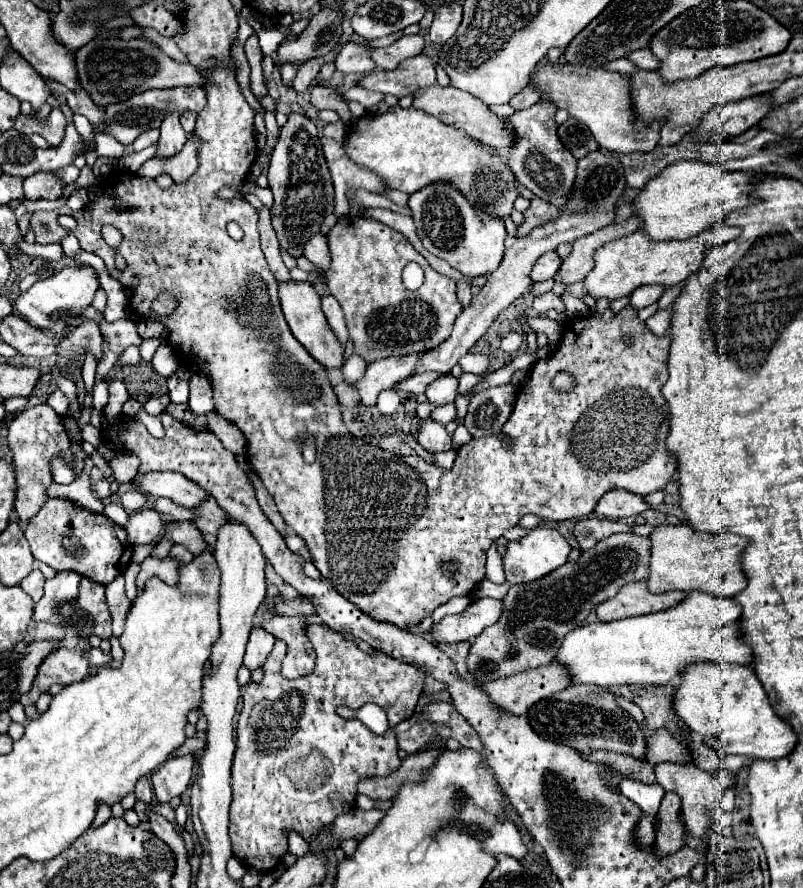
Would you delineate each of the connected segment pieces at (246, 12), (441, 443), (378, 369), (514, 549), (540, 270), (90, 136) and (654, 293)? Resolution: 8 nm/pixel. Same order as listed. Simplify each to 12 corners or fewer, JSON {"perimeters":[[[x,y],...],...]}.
{"perimeters":[[[248,5],[242,15],[256,31],[263,55],[281,65],[276,54],[284,33],[277,28],[262,27],[252,17]],[[426,419],[418,443],[430,453],[452,449],[442,425]],[[422,353],[386,357],[366,367],[358,389],[364,405],[408,377]],[[536,527],[508,543],[506,579],[530,583],[568,561],[570,543]],[[556,251],[544,253],[532,269],[532,281],[546,281],[560,269]],[[72,115],[76,131],[84,135],[84,141],[94,143],[92,125],[82,115]],[[642,285],[630,295],[634,309],[648,307],[662,297],[662,285]]]}

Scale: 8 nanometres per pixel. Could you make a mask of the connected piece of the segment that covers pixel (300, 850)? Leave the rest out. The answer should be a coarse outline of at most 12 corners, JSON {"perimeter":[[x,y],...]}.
{"perimeter":[[290,833],[289,852],[302,857],[310,846],[297,833]]}

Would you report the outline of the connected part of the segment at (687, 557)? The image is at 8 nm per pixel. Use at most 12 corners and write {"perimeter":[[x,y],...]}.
{"perimeter":[[660,525],[652,593],[740,593],[750,539]]}

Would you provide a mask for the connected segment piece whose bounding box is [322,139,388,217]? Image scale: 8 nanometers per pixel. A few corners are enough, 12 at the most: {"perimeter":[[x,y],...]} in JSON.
{"perimeter":[[322,139],[336,189],[336,217],[348,215],[348,189],[384,193],[374,171],[356,165],[342,143]]}

